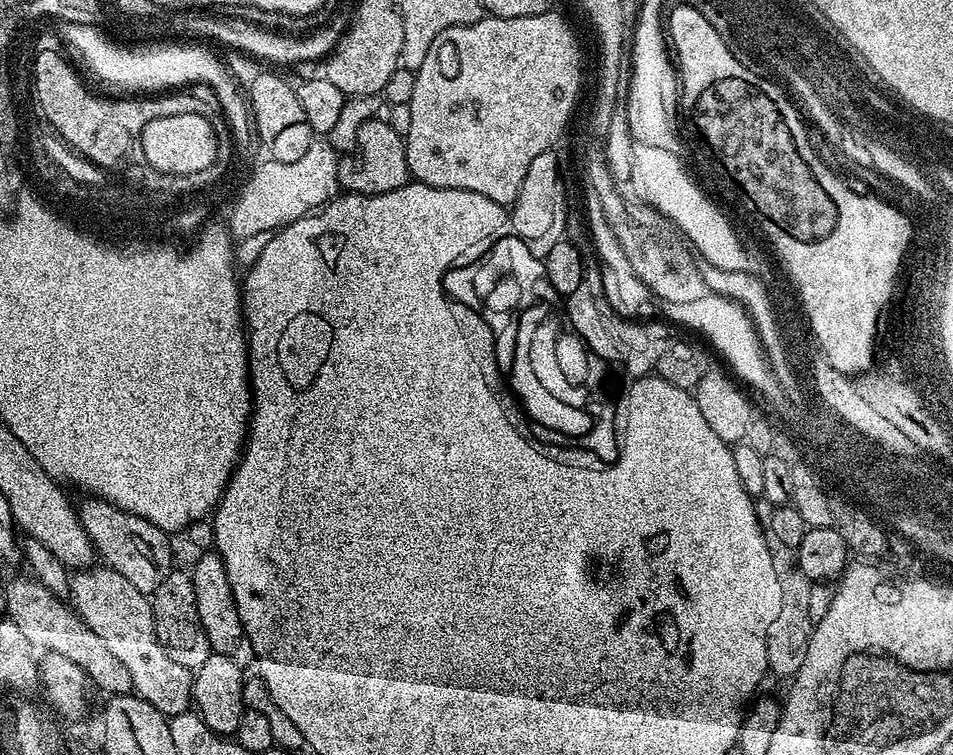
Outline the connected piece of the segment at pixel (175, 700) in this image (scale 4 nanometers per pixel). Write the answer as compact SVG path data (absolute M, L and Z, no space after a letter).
M88 566L71 573L68 590L72 607L86 622L86 626L94 630L102 642L106 642L106 647L116 655L118 662L126 666L135 695L150 702L154 710L165 714L189 711L192 704L193 669L174 662L174 658L170 658L170 654L166 654L158 642L151 599L143 596L112 568L96 567Z

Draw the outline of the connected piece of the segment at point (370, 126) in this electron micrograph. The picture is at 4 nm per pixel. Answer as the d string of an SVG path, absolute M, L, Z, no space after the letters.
M387 119L367 120L358 130L356 147L341 159L338 166L338 182L345 193L358 196L377 196L390 190L398 190L409 183L410 173L404 149L405 137L399 136L388 124Z

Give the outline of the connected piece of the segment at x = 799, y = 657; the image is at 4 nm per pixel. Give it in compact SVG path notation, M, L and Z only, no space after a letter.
M767 535L767 546L771 550L775 577L781 584L782 591L782 609L779 610L774 622L770 624L766 636L768 669L772 674L792 678L805 662L809 638L814 627L814 618L810 614L810 594L814 586L802 574L801 568L796 565L796 549L786 546L784 542L772 535Z

